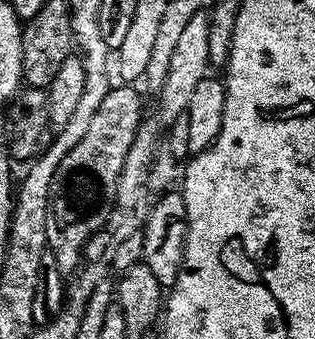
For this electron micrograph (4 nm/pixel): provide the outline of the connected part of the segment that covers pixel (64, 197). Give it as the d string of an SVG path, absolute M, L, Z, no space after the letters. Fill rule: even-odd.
M112 86L107 91L81 142L77 142L77 146L61 158L61 166L57 166L57 174L53 174L49 210L45 218L45 238L47 251L57 258L57 266L64 274L79 271L83 262L83 247L93 234L97 234L97 230L101 230L109 218L109 210L113 210L113 198L125 166L125 154L129 154L129 146L133 146L133 138L145 116L143 100L137 88Z

